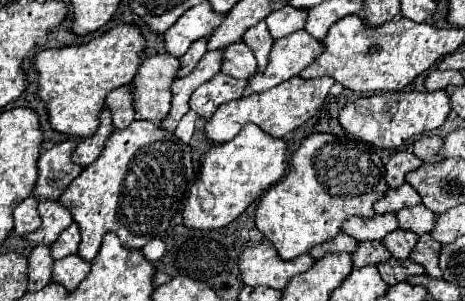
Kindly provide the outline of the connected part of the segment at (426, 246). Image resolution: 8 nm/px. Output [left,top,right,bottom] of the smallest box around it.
[410,233,442,279]

